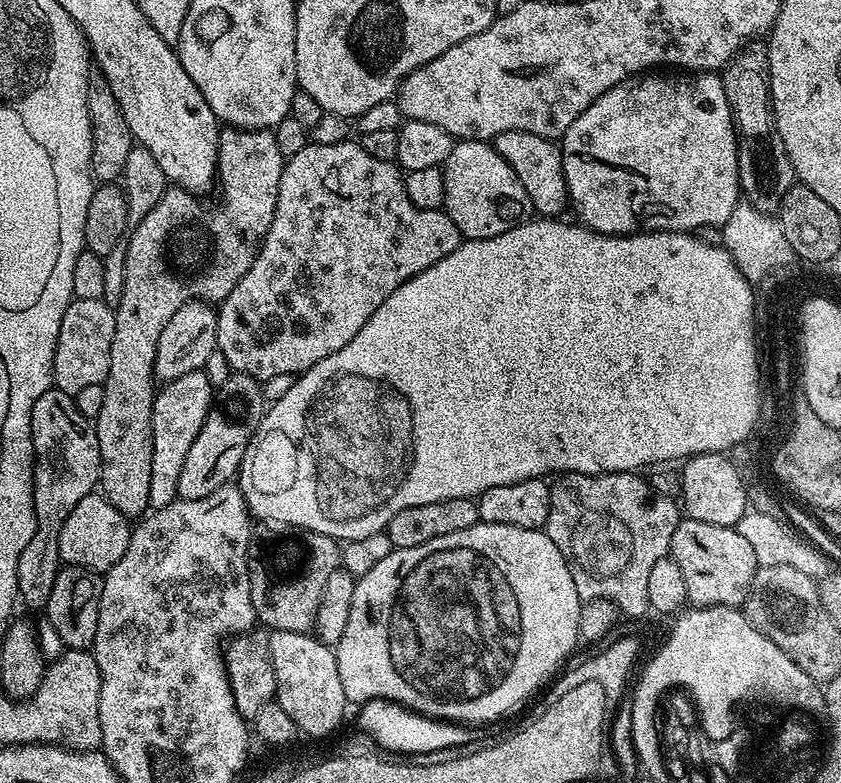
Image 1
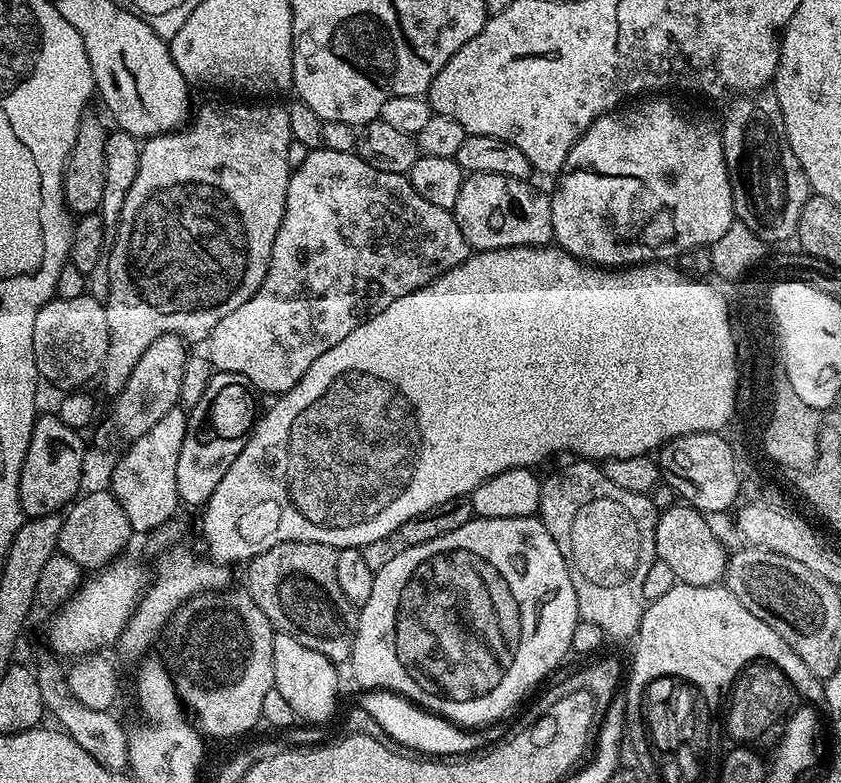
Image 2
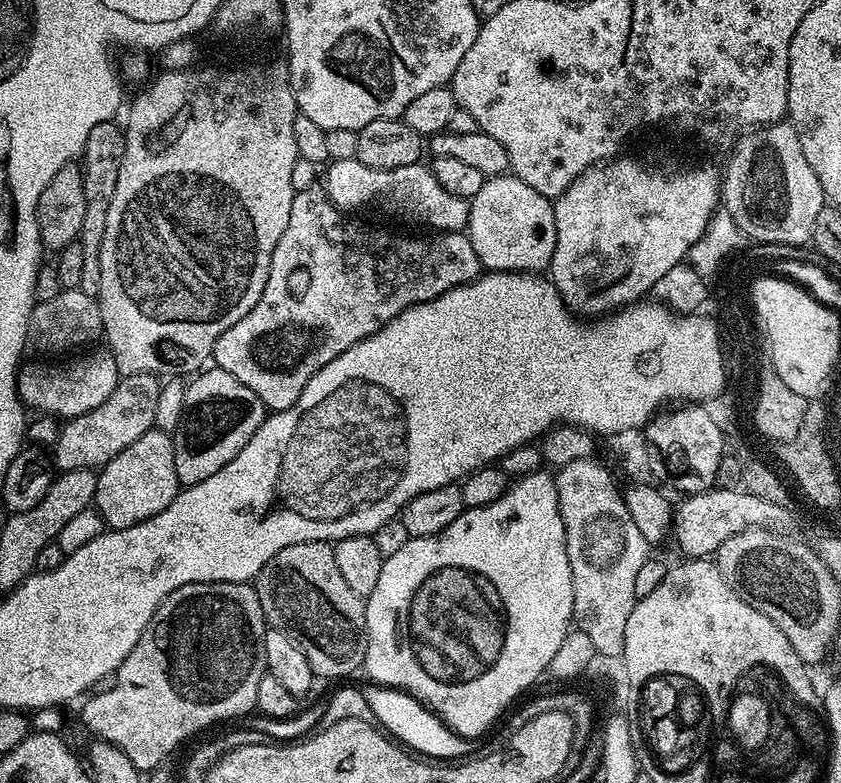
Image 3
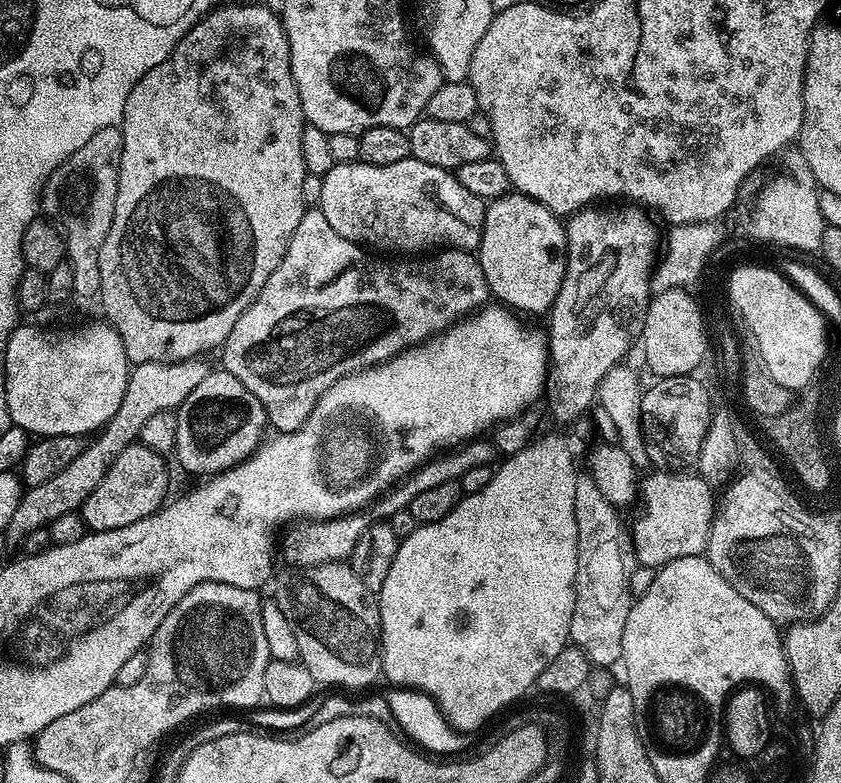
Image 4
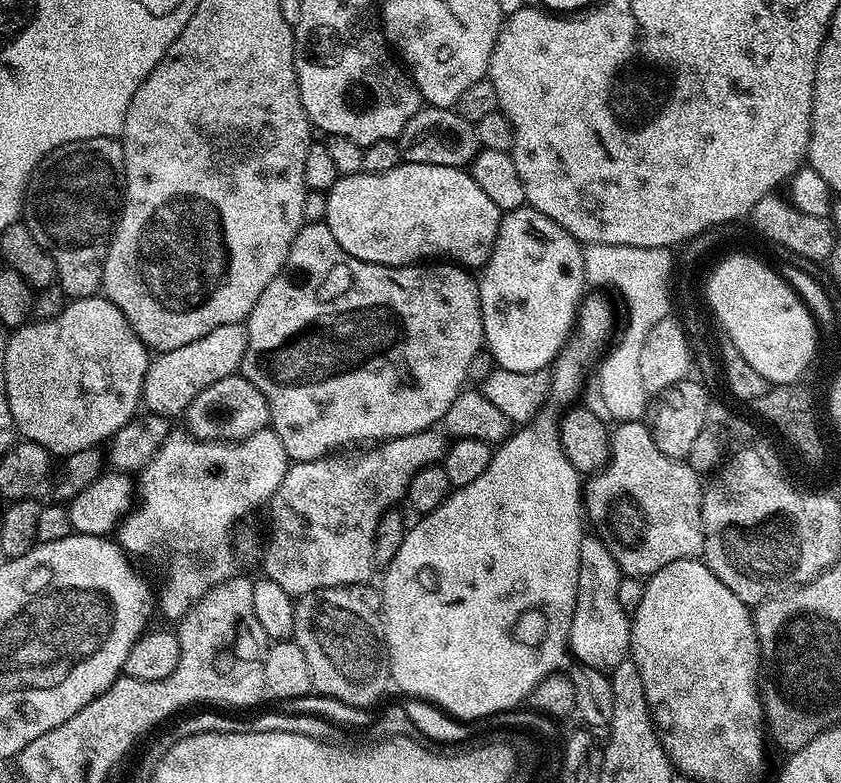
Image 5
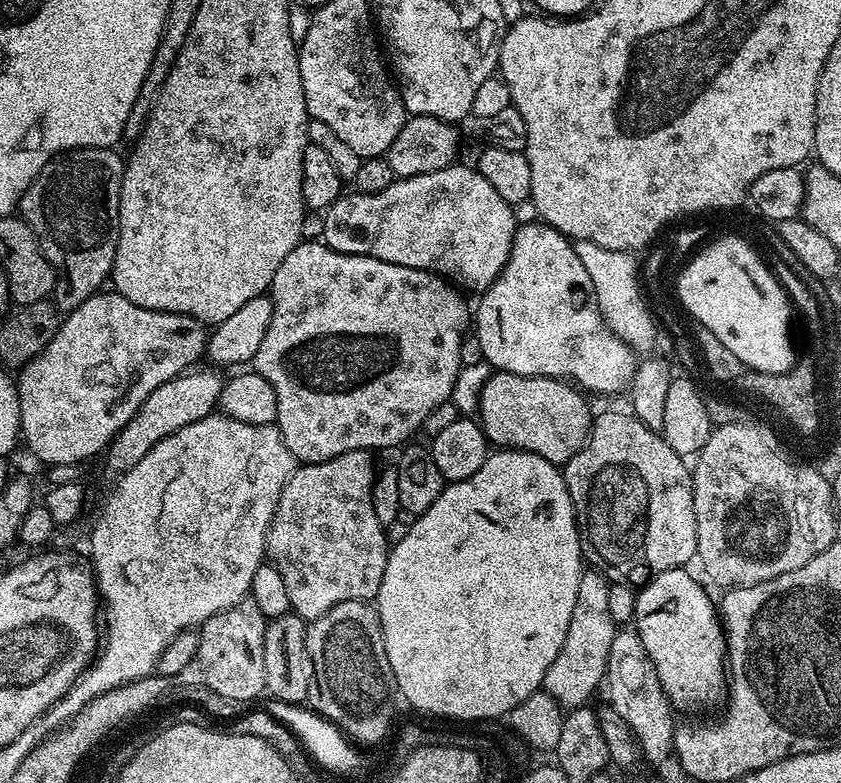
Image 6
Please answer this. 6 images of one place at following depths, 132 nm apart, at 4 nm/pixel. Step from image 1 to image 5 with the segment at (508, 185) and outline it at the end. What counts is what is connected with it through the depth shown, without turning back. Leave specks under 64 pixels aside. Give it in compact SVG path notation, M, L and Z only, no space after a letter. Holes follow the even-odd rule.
M527 206L516 208L501 215L494 250L479 273L478 283L486 352L506 372L540 372L543 368L545 371L568 343L568 337L574 331L576 313L580 311L580 302L586 295L584 248L580 241L562 230L558 222L546 218L546 214Z

